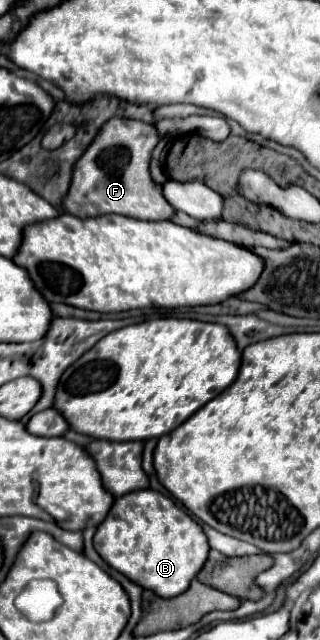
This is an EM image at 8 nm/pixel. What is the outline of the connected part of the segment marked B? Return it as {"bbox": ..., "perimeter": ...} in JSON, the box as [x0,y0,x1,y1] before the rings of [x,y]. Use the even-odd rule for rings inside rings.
{"bbox":[94,489,210,597],"perimeter":[[[140,489],[118,497],[106,519],[98,525],[94,547],[112,569],[160,597],[184,593],[210,553],[204,529],[170,497],[154,489]]]}

